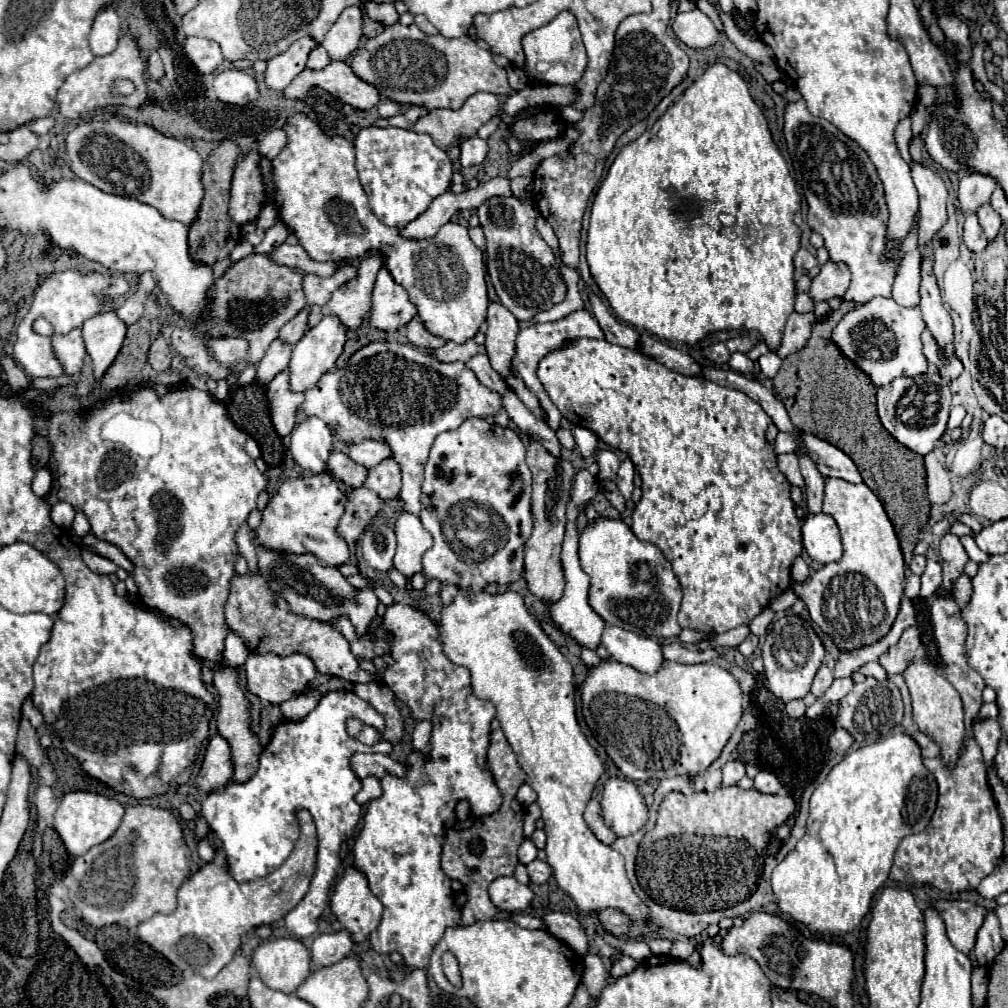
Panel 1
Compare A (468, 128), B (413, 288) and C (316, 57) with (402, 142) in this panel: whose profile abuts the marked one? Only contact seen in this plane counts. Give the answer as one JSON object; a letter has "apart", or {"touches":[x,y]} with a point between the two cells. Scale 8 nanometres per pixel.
{"A":{"touches":[431,139]},"B":{"touches":[367,194]},"C":"apart"}

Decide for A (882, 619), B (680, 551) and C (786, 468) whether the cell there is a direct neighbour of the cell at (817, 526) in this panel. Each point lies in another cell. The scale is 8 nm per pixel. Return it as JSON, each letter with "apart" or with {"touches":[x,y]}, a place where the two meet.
{"A":{"touches":[840,539]},"B":{"touches":[802,537]},"C":"apart"}

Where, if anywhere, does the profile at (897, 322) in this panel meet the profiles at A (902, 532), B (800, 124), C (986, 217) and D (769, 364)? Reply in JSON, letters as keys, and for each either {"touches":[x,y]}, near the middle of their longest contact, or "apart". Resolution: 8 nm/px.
{"A":{"touches":[846,355]},"B":{"touches":[876,297]},"C":"apart","D":"apart"}

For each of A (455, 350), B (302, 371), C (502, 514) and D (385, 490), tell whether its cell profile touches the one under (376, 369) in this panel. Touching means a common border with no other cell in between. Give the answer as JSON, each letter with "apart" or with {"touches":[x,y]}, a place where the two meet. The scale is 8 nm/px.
{"A":{"touches":[444,361]},"B":{"touches":[320,377]},"C":{"touches":[431,448]},"D":{"touches":[400,474]}}

